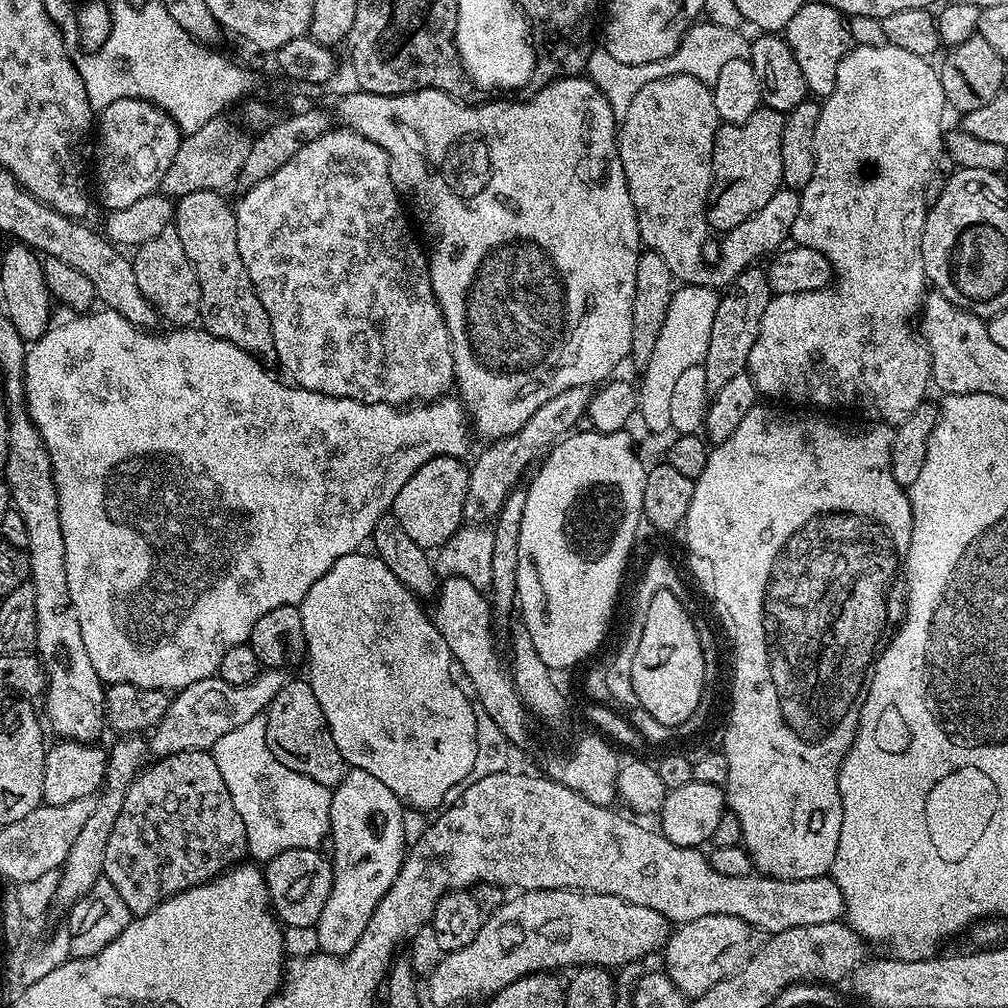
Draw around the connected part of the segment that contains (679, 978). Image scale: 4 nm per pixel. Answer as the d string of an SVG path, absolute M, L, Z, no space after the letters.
M714 914L706 918L694 918L694 922L686 922L671 929L668 942L662 949L663 971L672 979L674 986L685 998L698 997L706 990L710 990L710 986L722 982L730 974L737 972L750 959L754 951L752 936L754 936L753 928L738 918L730 918L722 914Z

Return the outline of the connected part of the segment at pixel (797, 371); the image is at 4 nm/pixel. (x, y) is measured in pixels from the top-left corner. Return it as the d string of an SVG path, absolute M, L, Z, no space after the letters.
M879 42L879 43L880 43L880 44L860 44L860 45L858 45L858 46L857 46L857 48L856 48L856 45L855 45L855 46L852 46L852 47L849 47L849 50L848 50L848 53L846 53L846 55L844 55L844 57L843 57L843 58L842 58L842 62L841 62L841 63L840 63L840 65L839 65L839 66L838 66L838 78L837 78L837 79L836 79L836 81L835 81L835 82L834 82L834 90L833 90L833 91L832 91L832 93L831 93L831 94L829 94L829 96L828 96L828 97L826 97L826 99L825 99L825 100L824 100L824 101L823 101L823 103L821 103L821 105L820 105L820 117L819 117L819 118L818 118L818 130L814 130L814 154L815 154L815 155L816 155L816 165L815 165L815 166L814 166L814 178L810 178L810 182L809 182L809 183L808 183L808 184L807 184L807 186L806 186L806 187L805 187L805 188L803 188L803 189L802 189L802 191L801 191L801 192L800 192L800 209L799 209L799 210L798 210L798 218L794 218L794 226L793 226L793 227L792 227L792 234L791 234L791 239L792 239L792 240L793 240L793 241L795 241L795 243L796 243L796 244L797 244L797 245L799 245L799 247L802 247L802 248L813 248L813 249L814 249L814 250L818 250L818 251L819 251L819 252L821 252L821 254L822 254L822 255L823 255L823 256L824 256L824 257L825 257L825 258L827 258L827 260L829 260L829 261L830 261L830 262L831 262L831 264L832 264L832 271L833 271L833 273L834 273L834 279L833 279L833 281L832 281L832 283L831 283L831 284L829 284L829 285L828 285L828 287L827 287L827 288L819 288L819 289L818 289L818 290L814 290L814 291L813 291L813 292L799 292L799 293L798 293L798 294L782 294L782 295L781 295L781 296L778 296L778 295L773 295L773 297L772 297L772 300L771 300L771 302L770 302L770 303L769 303L769 304L765 304L765 305L763 305L763 308L762 308L762 311L764 311L764 313L762 313L762 314L761 314L761 316L760 316L760 317L758 317L758 323L759 323L759 326L760 326L760 333L759 333L759 334L758 334L758 338L757 338L757 339L756 339L756 341L755 341L755 342L754 342L754 350L750 350L750 358L749 358L749 359L748 359L748 367L747 367L747 369L746 369L746 371L747 371L747 373L748 373L748 375L749 375L749 376L751 376L751 378L752 378L752 381L753 381L753 382L755 382L755 383L756 383L756 390L757 390L757 393L759 393L759 395L760 395L760 396L761 396L761 397L764 397L764 396L769 396L769 398L768 398L768 397L764 397L764 398L767 398L767 399L768 399L768 400L769 400L769 401L772 401L772 402L780 402L780 401L776 401L776 400L789 400L789 402L790 402L790 403L792 403L792 404L813 404L813 406L814 406L814 407L816 407L816 408L813 408L813 409L816 409L816 410L824 410L824 409L820 409L820 408L861 408L861 410L862 410L862 411L864 411L864 412L877 412L877 414L878 414L878 415L880 415L880 416L877 416L877 417L879 417L879 419L880 419L880 420L881 420L881 421L884 421L884 422L887 422L887 423L889 423L889 424L891 424L891 425L893 425L893 426L896 426L896 425L899 425L899 424L900 424L900 423L901 423L901 422L903 422L903 420L905 420L905 419L906 419L906 418L910 418L910 414L914 414L914 410L915 410L915 409L916 409L916 408L917 408L917 407L918 407L918 405L920 405L920 404L922 404L922 403L925 403L925 400L926 400L926 397L927 397L927 396L924 396L924 395L926 395L926 394L927 394L927 392L928 392L928 384L929 384L929 388L930 388L930 381L931 381L931 380L932 380L932 359L931 359L931 358L929 358L929 357L928 357L928 345L927 345L927 344L925 344L925 343L924 343L924 341L923 341L923 339L921 339L921 337L920 337L920 336L919 336L919 335L918 335L918 332L917 332L917 329L916 329L916 328L915 328L915 327L914 327L914 321L915 321L915 320L916 320L916 319L917 319L917 316L918 316L918 313L919 313L919 312L920 312L920 311L921 311L921 308L922 308L922 305L923 305L923 303L924 303L924 298L925 298L925 295L926 295L926 277L925 277L925 275L924 275L924 263L923 263L923 262L922 262L922 230L923 230L923 229L924 229L924 217L925 217L925 215L926 215L926 205L925 205L925 203L924 203L924 183L925 183L925 182L926 182L926 178L927 178L927 177L928 177L928 175L929 175L929 174L930 174L930 170L931 170L931 169L932 169L932 166L933 166L933 164L935 164L935 163L936 163L936 157L937 157L937 156L939 156L939 155L941 155L941 152L942 152L942 149L943 149L943 148L944 148L944 137L943 137L943 136L944 136L944 134L945 134L945 132L946 132L946 128L945 128L945 126L944 126L944 127L943 127L943 124L944 124L944 112L945 112L945 113L946 113L946 101L945 101L945 98L944 98L944 91L943 91L943 90L942 90L942 82L941 82L941 81L940 81L940 73L939 73L939 71L937 71L937 69L936 69L936 68L935 68L935 67L933 67L933 65L932 65L932 68L931 68L931 66L930 66L930 65L928 65L928 64L931 64L931 63L929 63L929 61L928 61L928 60L927 60L927 59L925 59L925 57L922 57L922 56L919 56L919 55L918 55L918 54L910 54L910 50L898 50L898 46L894 46L894 45L893 45L893 44L889 44L889 43L887 43L887 42Z

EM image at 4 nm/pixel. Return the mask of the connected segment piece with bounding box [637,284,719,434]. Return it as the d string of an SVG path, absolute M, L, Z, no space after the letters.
M696 284L681 285L672 293L667 308L666 321L658 334L658 343L654 346L651 359L643 365L644 376L638 384L637 413L645 426L654 434L668 432L671 429L671 395L679 375L694 365L703 363L709 346L710 329L717 323L718 296L714 288L699 287Z

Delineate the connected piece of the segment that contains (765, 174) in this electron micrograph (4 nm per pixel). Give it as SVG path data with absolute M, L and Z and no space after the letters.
M761 106L746 122L721 123L714 138L712 188L708 192L708 226L713 233L732 232L750 214L758 214L776 192L781 191L782 126L785 113Z

